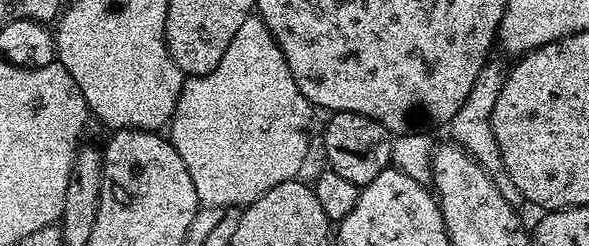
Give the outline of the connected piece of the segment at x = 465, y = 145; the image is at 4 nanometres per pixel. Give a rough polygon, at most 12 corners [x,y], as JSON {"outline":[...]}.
{"outline":[[487,63],[464,106],[449,139],[498,184],[514,206],[520,197],[502,170],[490,125],[505,67]]}

